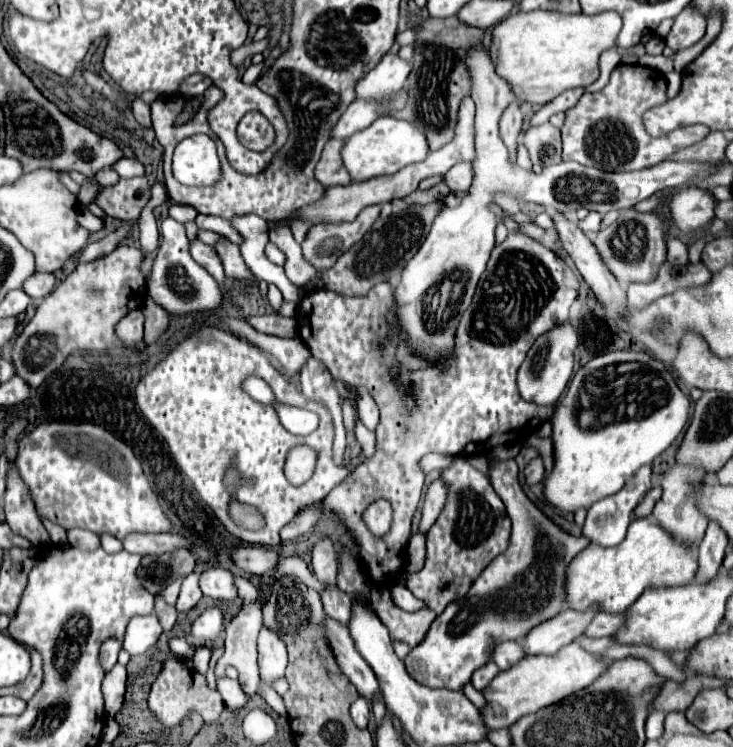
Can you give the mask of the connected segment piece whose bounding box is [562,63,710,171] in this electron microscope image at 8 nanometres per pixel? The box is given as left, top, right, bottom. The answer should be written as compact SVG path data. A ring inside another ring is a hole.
M616 65L616 71L612 71L610 75L610 83L602 91L586 91L580 101L566 111L566 119L562 125L562 159L602 171L636 171L668 159L672 153L698 143L710 133L710 129L704 125L692 125L686 129L676 129L666 137L650 137L644 131L642 113L664 103L666 99L664 73L644 65Z

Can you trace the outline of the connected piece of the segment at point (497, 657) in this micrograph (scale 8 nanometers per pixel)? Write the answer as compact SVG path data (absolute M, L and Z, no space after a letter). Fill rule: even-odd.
M512 641L512 643L500 643L492 651L492 661L496 661L502 671L508 669L508 667L512 667L514 663L518 663L522 657L524 657L524 651L522 651L520 643L516 643L516 641Z

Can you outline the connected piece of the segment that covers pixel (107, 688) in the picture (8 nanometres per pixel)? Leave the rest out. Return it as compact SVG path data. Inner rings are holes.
M114 665L112 671L106 673L102 681L102 693L104 693L104 709L108 719L114 719L116 713L122 707L126 691L126 667L124 665Z

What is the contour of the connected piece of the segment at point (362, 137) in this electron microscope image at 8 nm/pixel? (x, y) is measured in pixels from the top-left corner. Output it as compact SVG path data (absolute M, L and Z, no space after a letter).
M394 117L376 119L376 123L372 123L364 131L348 137L340 151L342 163L344 167L348 167L352 181L364 181L364 179L372 179L378 175L396 173L410 163L424 161L426 155L428 155L428 143L426 143L424 133L418 131L412 123L394 119Z

